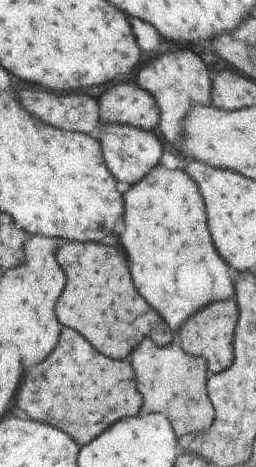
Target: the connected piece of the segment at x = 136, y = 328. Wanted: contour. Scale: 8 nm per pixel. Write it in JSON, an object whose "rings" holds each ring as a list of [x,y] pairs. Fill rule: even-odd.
{"rings":[[[65,241],[57,249],[57,261],[67,275],[67,285],[55,307],[57,319],[61,325],[79,331],[99,353],[111,359],[125,360],[145,337],[159,347],[175,340],[171,328],[135,291],[127,259],[121,251],[103,244]]]}

